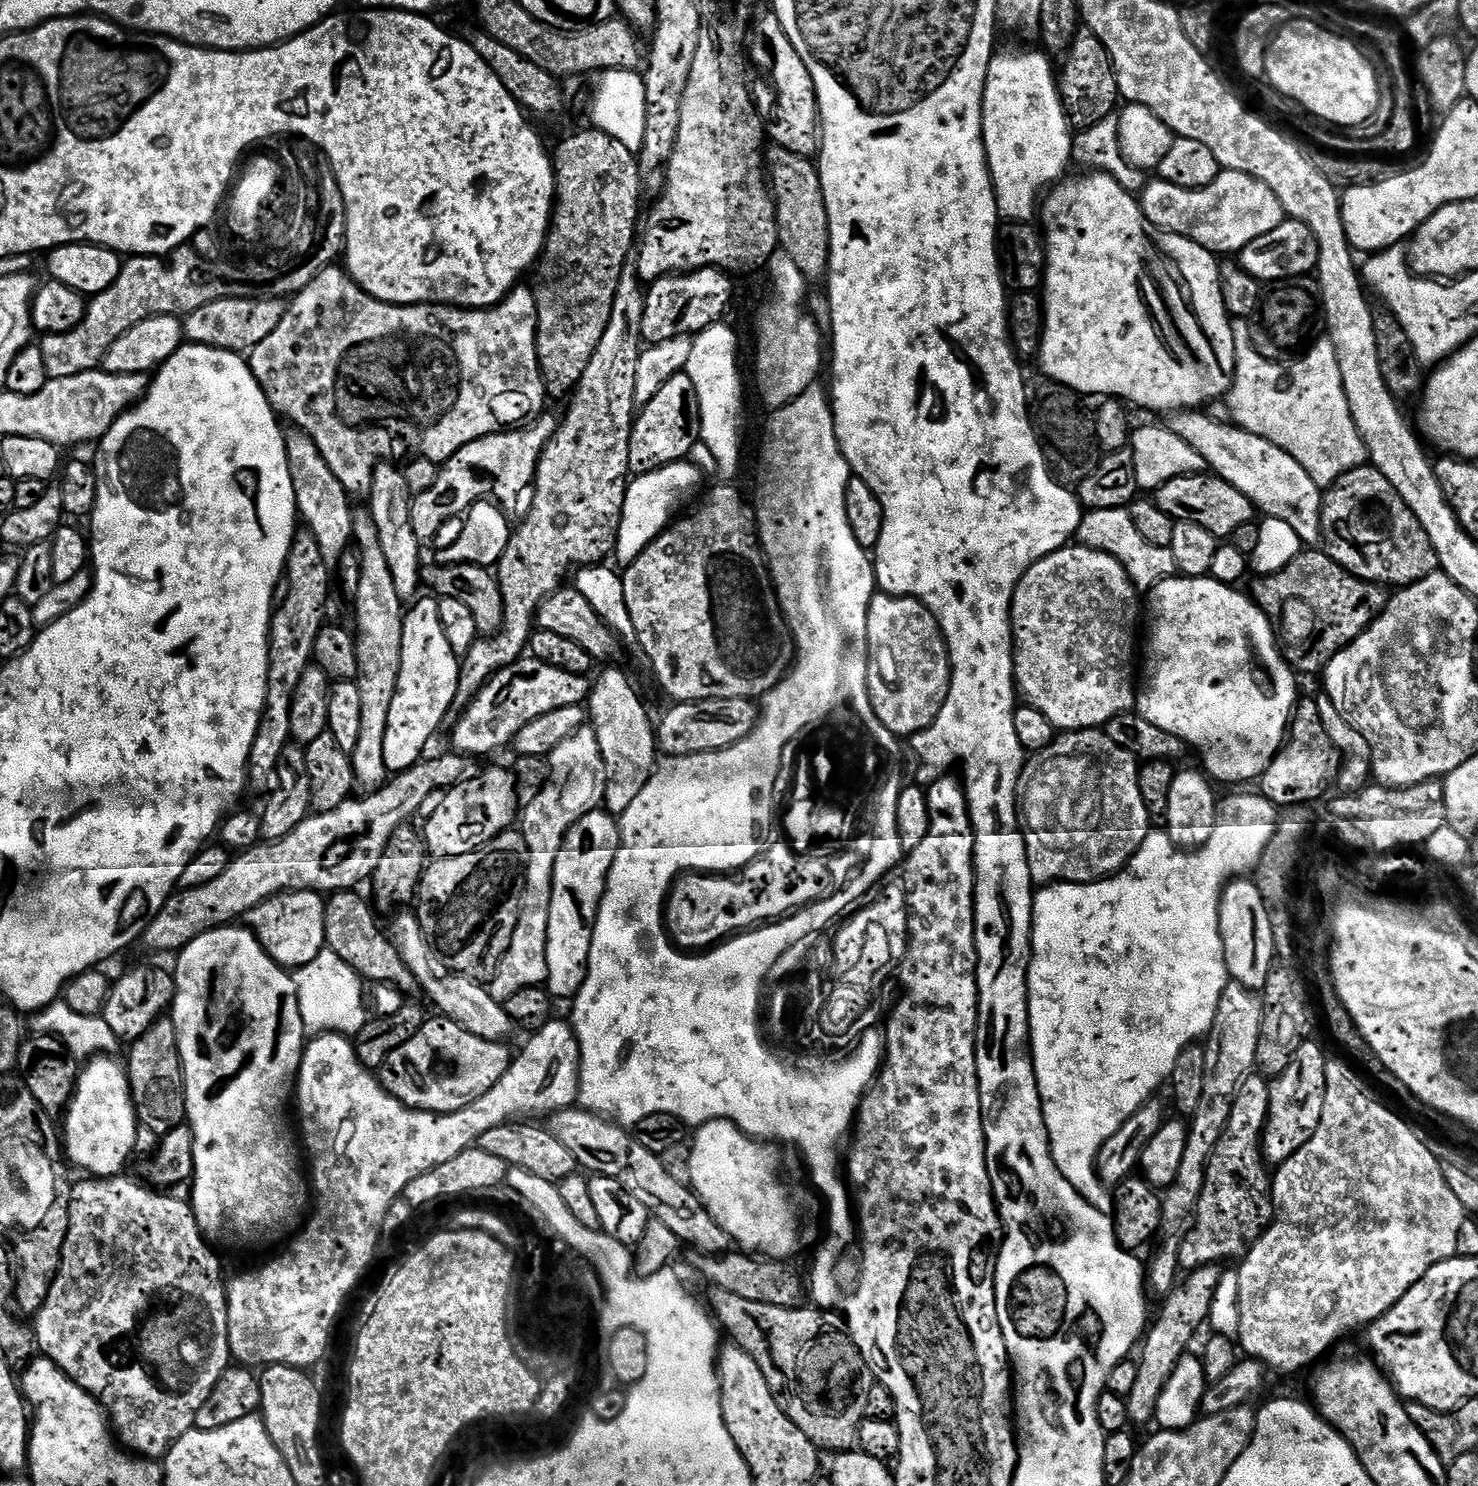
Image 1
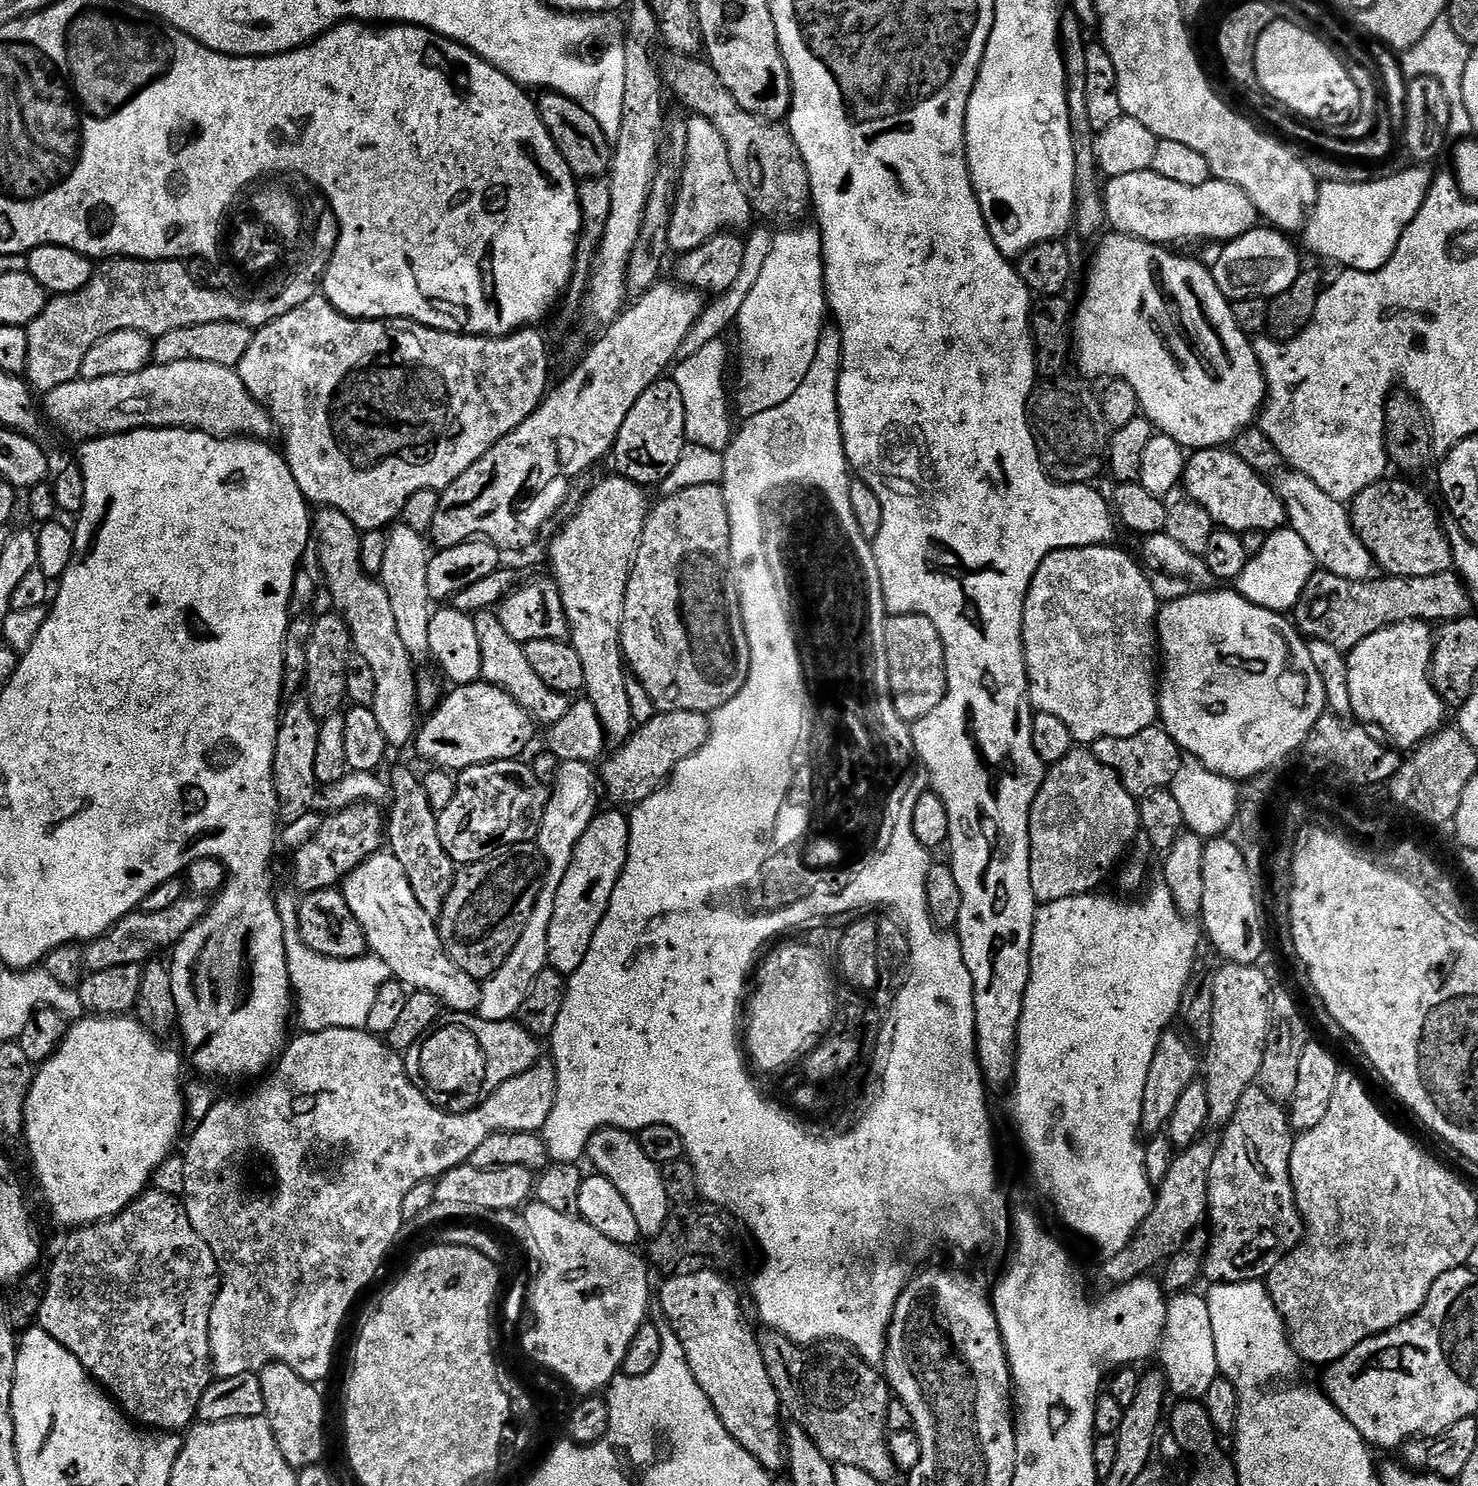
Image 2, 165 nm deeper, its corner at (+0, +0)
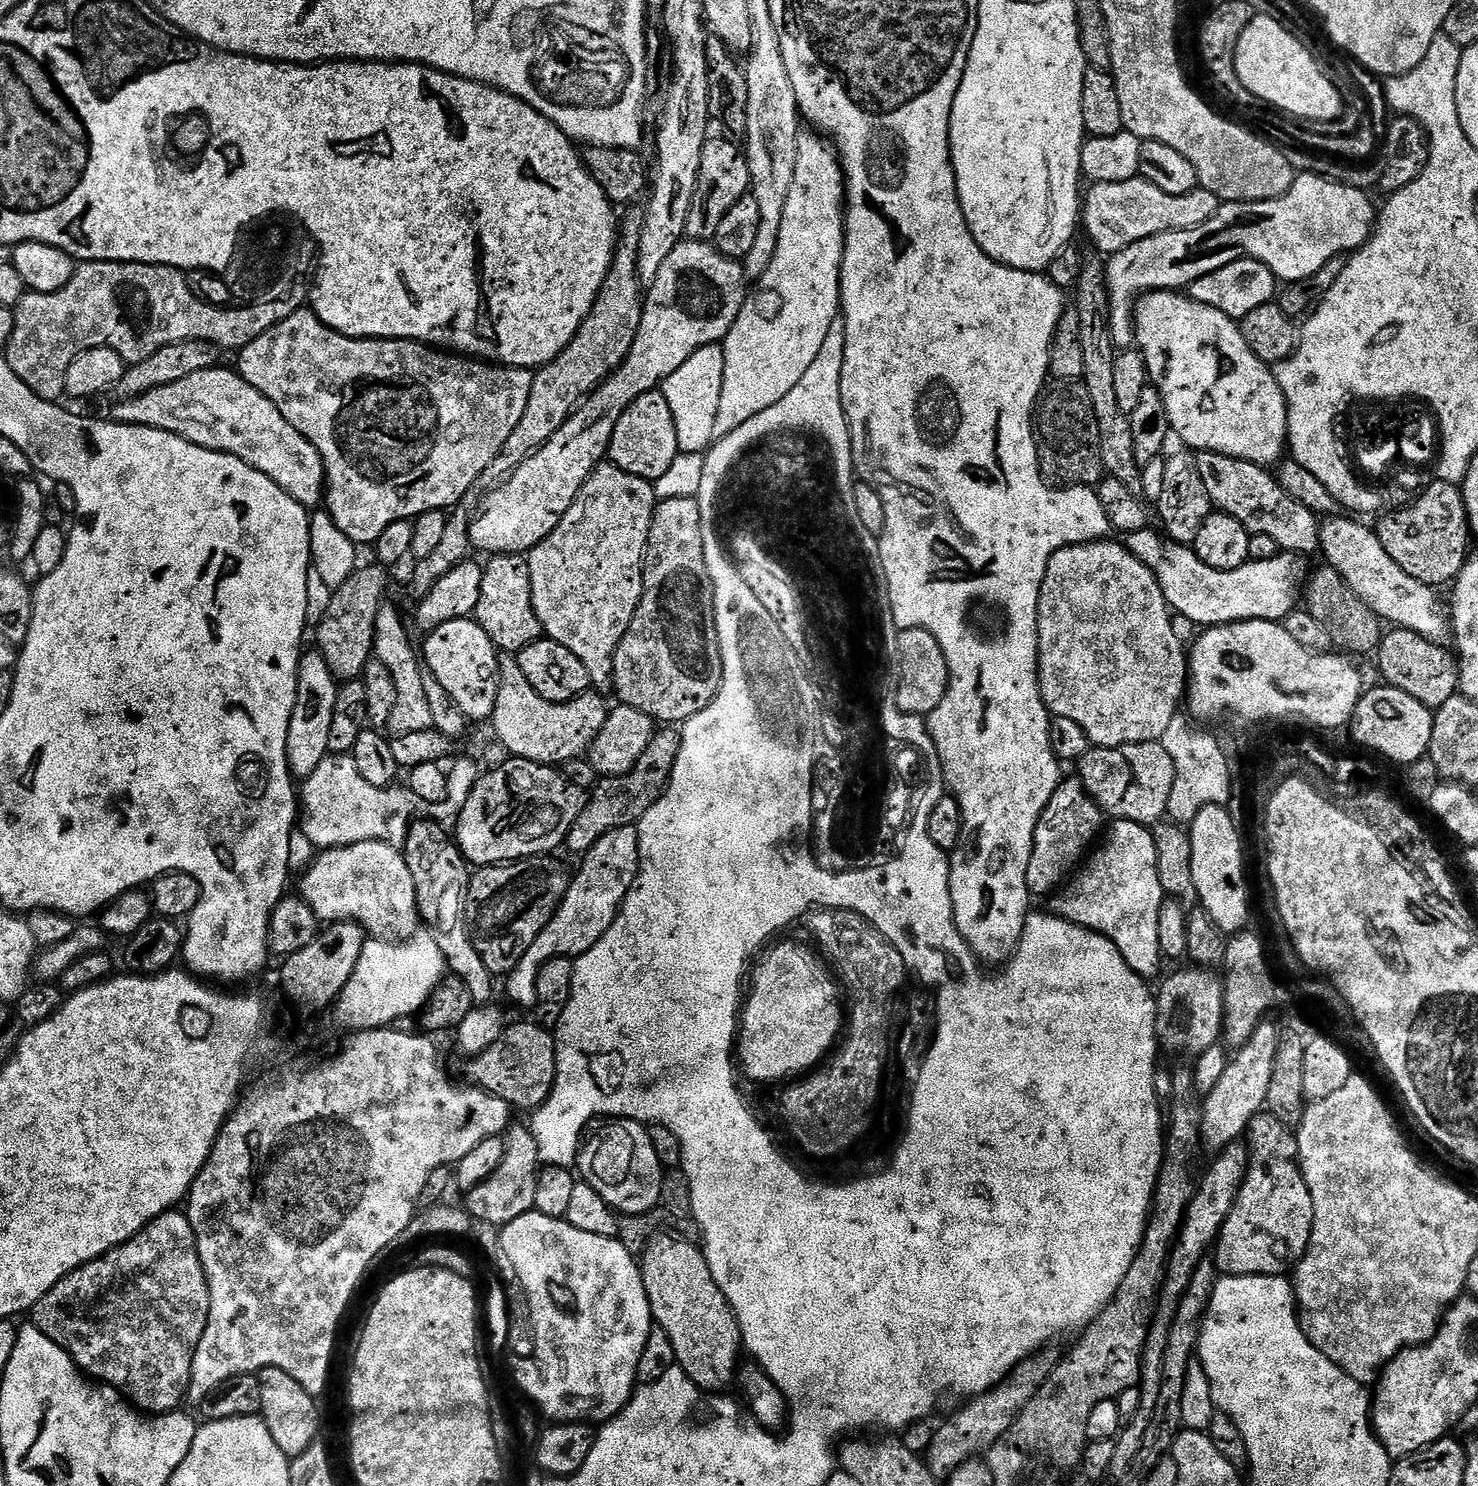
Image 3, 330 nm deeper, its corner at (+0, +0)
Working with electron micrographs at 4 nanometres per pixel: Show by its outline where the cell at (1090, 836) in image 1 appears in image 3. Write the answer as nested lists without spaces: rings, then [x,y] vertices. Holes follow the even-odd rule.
[[[1061,779],[1036,827],[1036,841],[1030,854],[1030,866],[1026,870],[1028,890],[1033,897],[1047,897],[1055,893],[1081,867],[1082,861],[1097,843],[1096,835],[1105,831],[1104,820],[1106,813],[1092,800],[1081,780]]]

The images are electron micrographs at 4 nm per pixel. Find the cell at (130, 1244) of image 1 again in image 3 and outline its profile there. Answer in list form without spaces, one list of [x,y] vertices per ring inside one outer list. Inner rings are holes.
[[[180,1210],[164,1212],[125,1244],[62,1278],[30,1313],[31,1323],[58,1342],[81,1372],[101,1385],[117,1388],[129,1404],[145,1414],[175,1412],[185,1403],[194,1354],[209,1318],[208,1275],[200,1261],[192,1223]]]

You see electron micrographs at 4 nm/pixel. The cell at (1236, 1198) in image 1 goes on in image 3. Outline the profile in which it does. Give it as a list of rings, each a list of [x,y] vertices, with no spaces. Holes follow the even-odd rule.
[[[1267,1110],[1259,1112],[1248,1123],[1246,1143],[1248,1145],[1246,1178],[1236,1198],[1236,1208],[1224,1223],[1224,1230],[1220,1234],[1218,1268],[1221,1273],[1229,1276],[1280,1278],[1291,1273],[1308,1254],[1314,1230],[1314,1202],[1310,1198],[1310,1190],[1300,1169],[1300,1151],[1296,1132],[1289,1125],[1278,1122],[1278,1118],[1274,1118]]]

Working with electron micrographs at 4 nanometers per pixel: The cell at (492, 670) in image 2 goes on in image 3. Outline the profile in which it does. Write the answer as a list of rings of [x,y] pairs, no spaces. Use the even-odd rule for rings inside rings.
[[[500,656],[500,681],[498,698],[490,717],[490,725],[496,731],[495,739],[508,751],[509,757],[529,760],[549,766],[562,766],[567,760],[579,760],[587,753],[589,746],[598,738],[598,730],[606,724],[610,711],[605,697],[595,690],[581,694],[576,700],[555,704],[546,702],[522,674],[516,656]]]

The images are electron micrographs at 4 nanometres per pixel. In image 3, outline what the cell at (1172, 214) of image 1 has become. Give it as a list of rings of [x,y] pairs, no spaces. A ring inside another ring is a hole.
[[[1143,178],[1092,184],[1089,189],[1082,200],[1082,228],[1088,231],[1093,246],[1097,248],[1093,249],[1100,254],[1120,252],[1154,234],[1202,226],[1220,209],[1222,203],[1217,196],[1199,186],[1190,194],[1175,196],[1166,194],[1166,190],[1158,190],[1158,186]]]

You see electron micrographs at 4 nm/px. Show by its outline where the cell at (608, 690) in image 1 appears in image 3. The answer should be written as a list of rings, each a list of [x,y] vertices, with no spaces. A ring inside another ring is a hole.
[[[611,462],[601,463],[593,472],[589,472],[588,481],[580,487],[580,493],[573,499],[570,510],[566,510],[563,516],[556,521],[547,536],[539,540],[532,546],[531,552],[527,553],[526,559],[530,566],[530,590],[532,591],[532,601],[534,602],[534,614],[538,614],[543,635],[547,639],[558,642],[570,650],[570,654],[576,655],[582,666],[586,666],[586,674],[590,674],[592,688],[601,694],[608,694],[613,691],[612,679],[614,678],[614,654],[638,610],[638,602],[642,598],[644,589],[644,551],[648,545],[648,535],[652,529],[652,519],[656,509],[658,499],[653,488],[653,481],[643,480],[626,470],[617,468]]]

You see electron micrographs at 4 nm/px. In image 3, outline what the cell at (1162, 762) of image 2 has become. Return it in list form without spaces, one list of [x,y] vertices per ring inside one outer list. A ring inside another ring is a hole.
[[[1161,742],[1145,744],[1123,744],[1117,748],[1089,747],[1088,753],[1078,761],[1078,779],[1084,784],[1092,800],[1113,821],[1129,820],[1145,826],[1155,826],[1168,815],[1167,803],[1170,802],[1170,790],[1174,788],[1174,760],[1166,752]]]

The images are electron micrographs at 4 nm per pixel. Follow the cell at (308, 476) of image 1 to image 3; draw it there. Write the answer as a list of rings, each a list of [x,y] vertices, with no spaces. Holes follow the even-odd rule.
[[[385,602],[378,610],[374,656],[382,662],[382,666],[386,666],[386,670],[390,670],[391,676],[394,677],[394,686],[398,689],[398,703],[394,705],[390,714],[388,728],[394,730],[396,736],[429,731],[433,725],[429,701],[426,699],[425,687],[422,686],[425,669],[422,667],[417,645],[416,648],[412,645],[412,640],[408,637],[408,628],[392,602]]]

